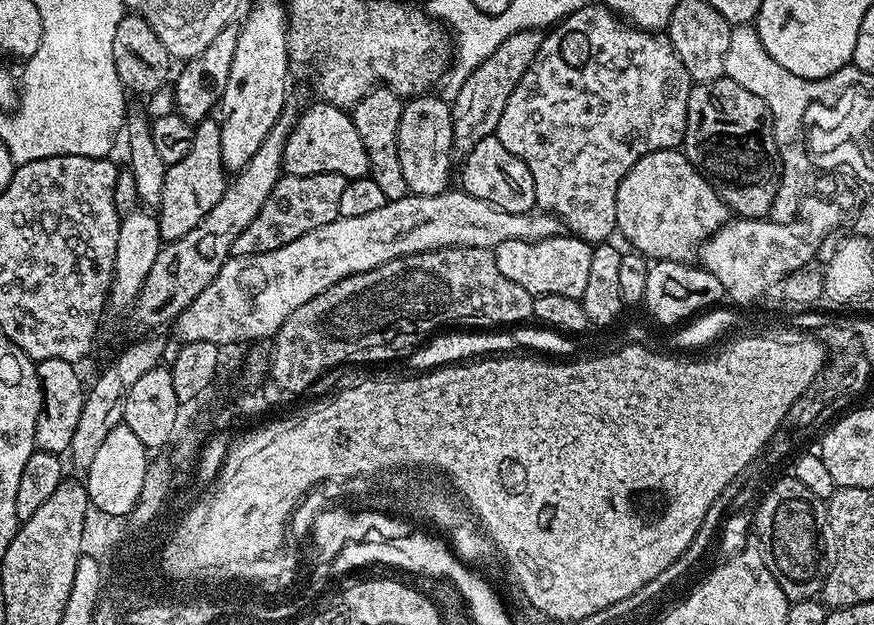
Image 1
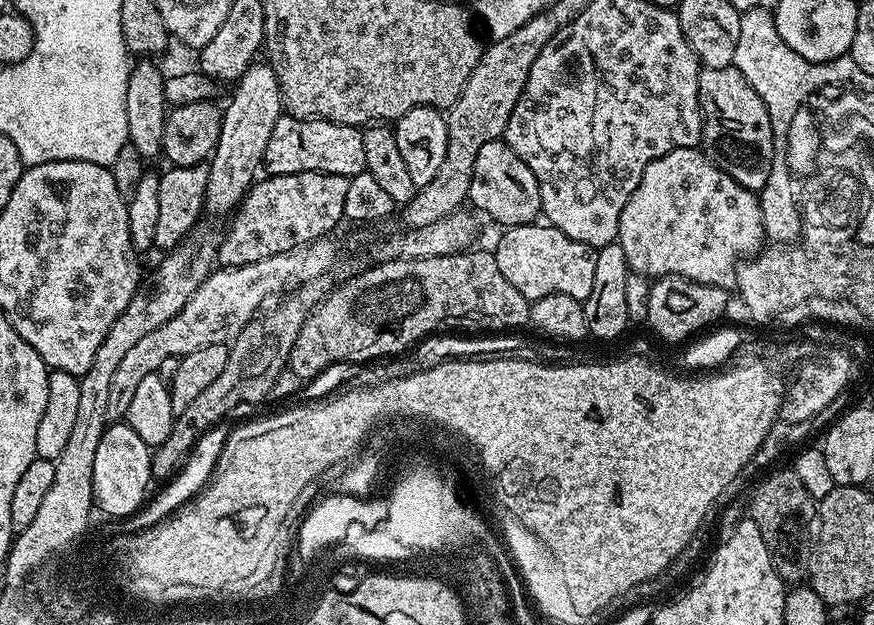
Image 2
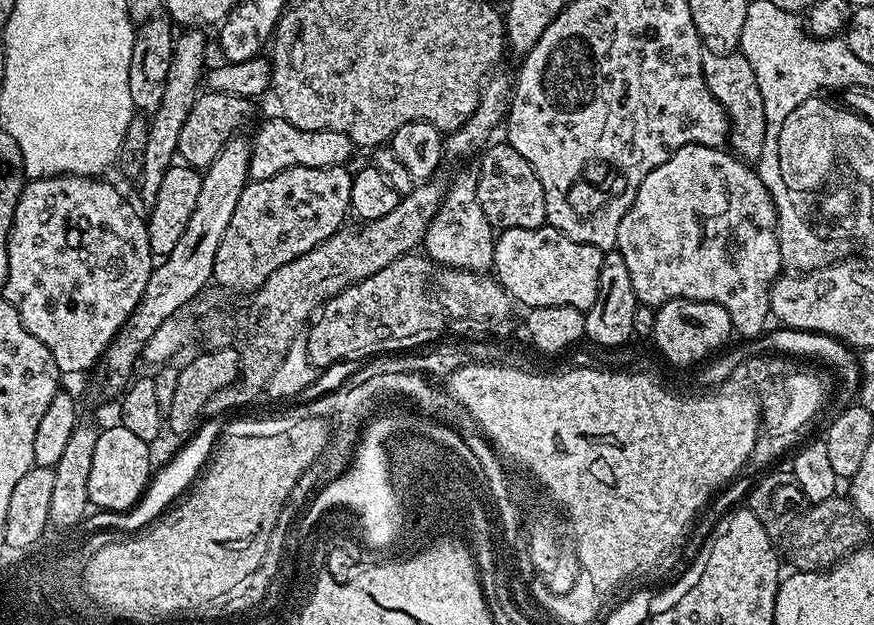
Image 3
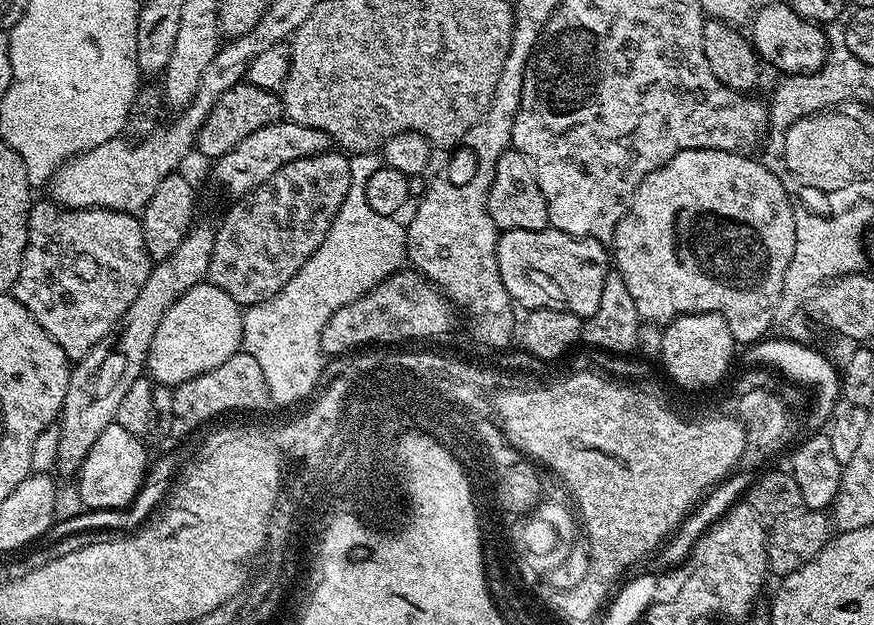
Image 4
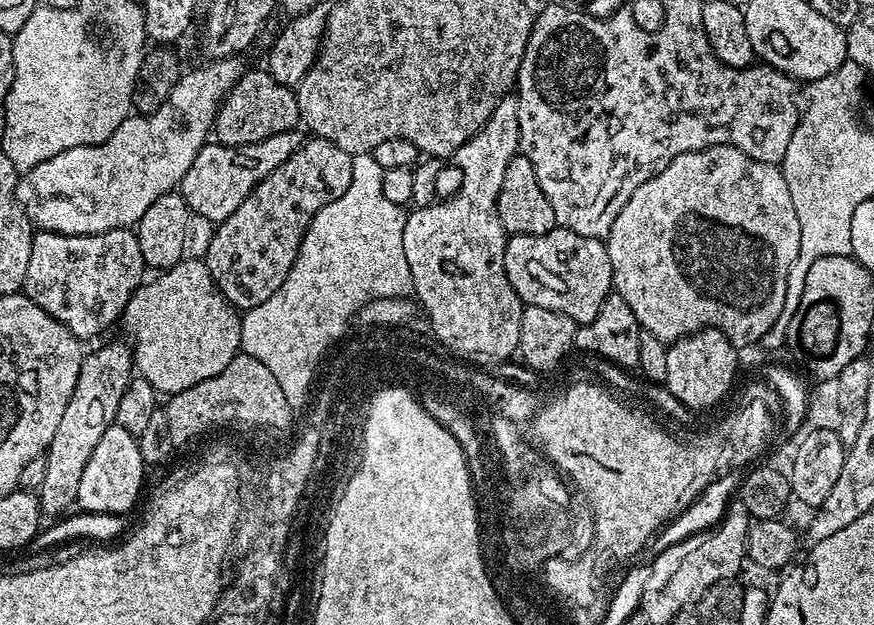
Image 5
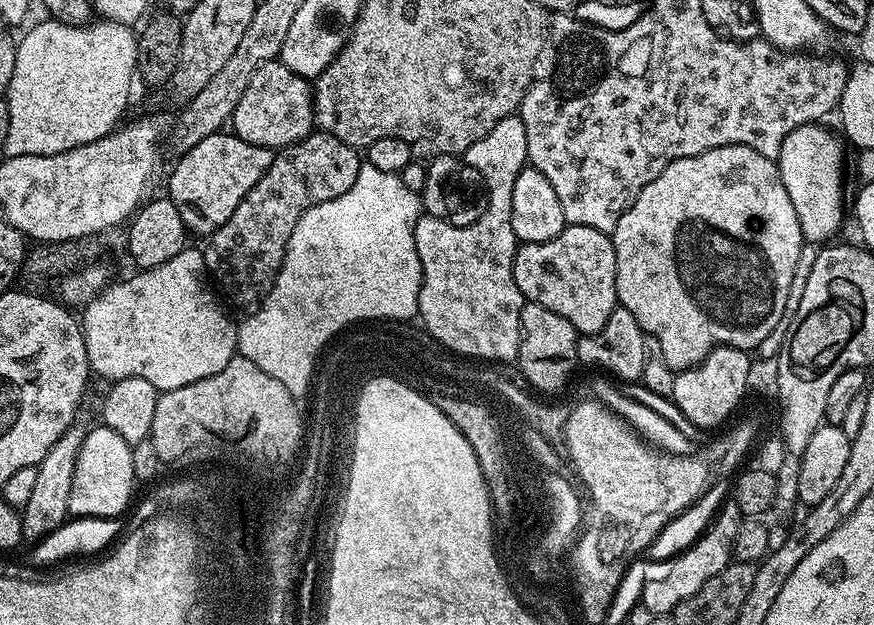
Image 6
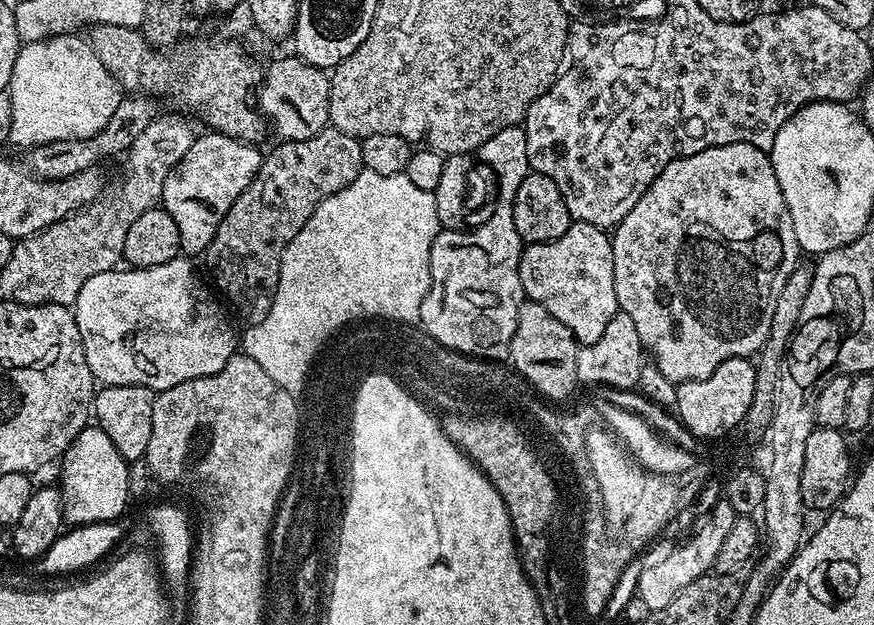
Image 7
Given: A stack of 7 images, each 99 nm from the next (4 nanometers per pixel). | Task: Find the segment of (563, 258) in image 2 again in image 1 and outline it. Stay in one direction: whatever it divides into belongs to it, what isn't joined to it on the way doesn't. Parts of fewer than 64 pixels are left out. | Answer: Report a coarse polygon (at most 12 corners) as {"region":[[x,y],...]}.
{"region":[[507,240],[498,270],[533,298],[586,294],[593,245]]}

